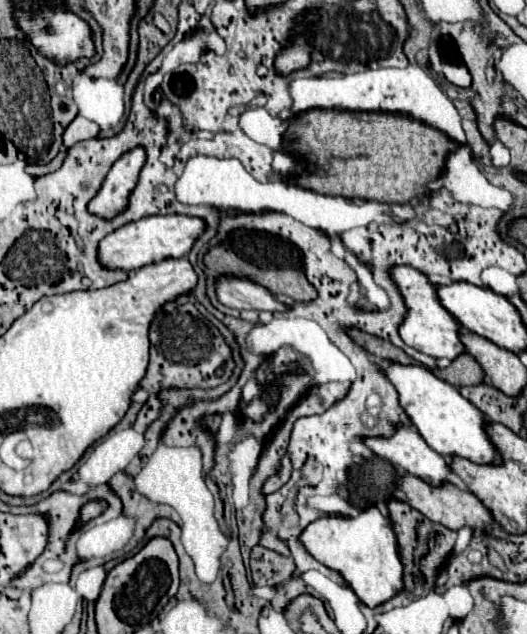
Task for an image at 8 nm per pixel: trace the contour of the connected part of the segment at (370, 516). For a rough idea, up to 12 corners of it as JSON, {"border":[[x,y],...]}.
{"border":[[377,505],[319,517],[299,541],[371,609],[403,589]]}

